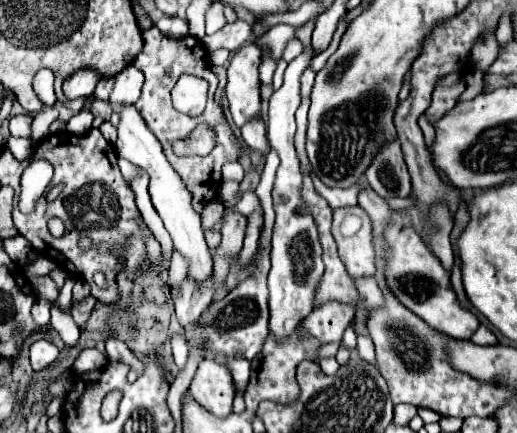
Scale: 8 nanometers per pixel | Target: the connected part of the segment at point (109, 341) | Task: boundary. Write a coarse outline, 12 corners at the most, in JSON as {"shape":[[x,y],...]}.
{"shape":[[116,336],[106,338],[106,358],[130,364],[127,379],[140,376],[142,362]]}

